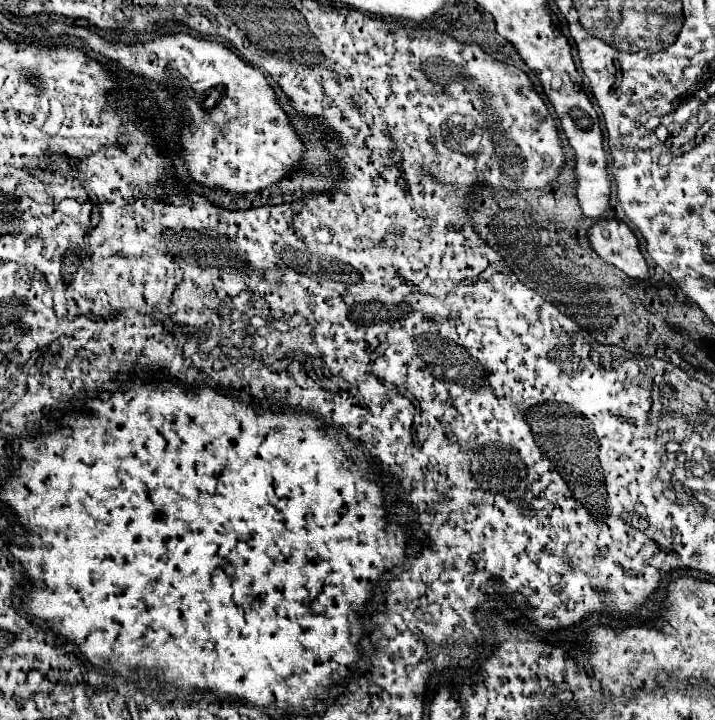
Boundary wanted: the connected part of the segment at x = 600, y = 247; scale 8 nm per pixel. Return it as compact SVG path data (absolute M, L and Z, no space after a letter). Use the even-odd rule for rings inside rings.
M612 217L596 221L588 229L588 241L602 261L622 269L628 277L648 277L648 267L638 249L638 239L626 223Z

